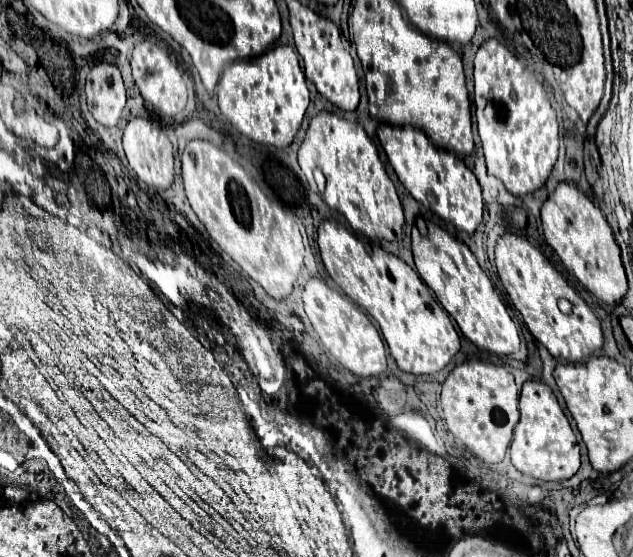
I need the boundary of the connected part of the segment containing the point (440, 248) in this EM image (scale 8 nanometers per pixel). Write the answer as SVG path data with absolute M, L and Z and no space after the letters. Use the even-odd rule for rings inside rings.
M427 221L427 229L426 237L422 237L416 227L412 229L412 253L422 281L434 291L442 307L476 347L496 355L512 355L518 351L520 337L516 325L472 251L431 221Z

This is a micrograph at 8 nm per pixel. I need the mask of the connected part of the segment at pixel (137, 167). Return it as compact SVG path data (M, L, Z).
M134 117L128 121L124 129L124 151L128 157L130 167L138 175L140 181L144 181L148 187L156 189L170 189L174 181L174 155L172 155L172 143L166 137L166 133L150 123L144 117Z

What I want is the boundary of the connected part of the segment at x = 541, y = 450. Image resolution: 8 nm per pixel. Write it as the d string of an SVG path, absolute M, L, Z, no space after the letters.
M526 381L520 391L520 421L510 447L512 465L540 481L564 481L580 469L580 447L568 417L558 405L552 389L542 381Z

